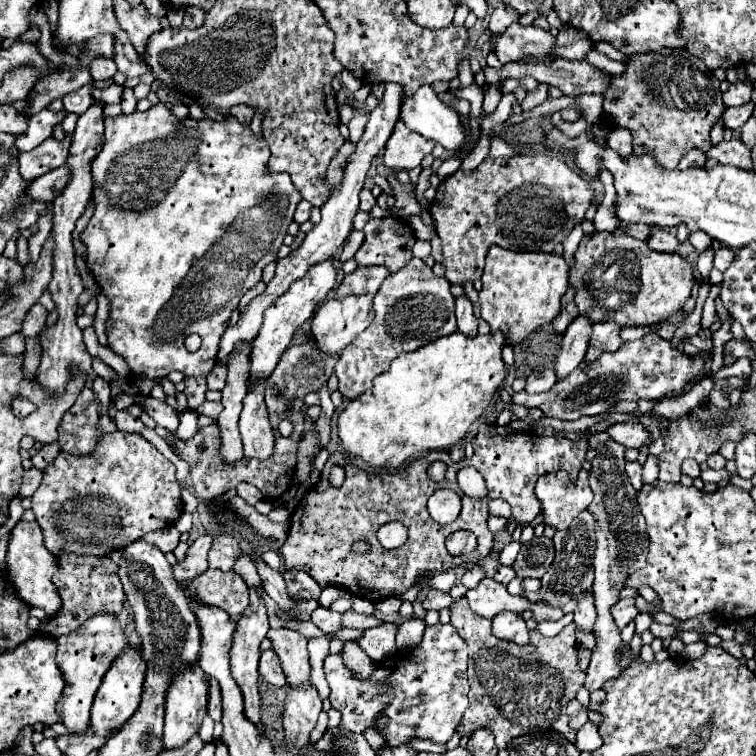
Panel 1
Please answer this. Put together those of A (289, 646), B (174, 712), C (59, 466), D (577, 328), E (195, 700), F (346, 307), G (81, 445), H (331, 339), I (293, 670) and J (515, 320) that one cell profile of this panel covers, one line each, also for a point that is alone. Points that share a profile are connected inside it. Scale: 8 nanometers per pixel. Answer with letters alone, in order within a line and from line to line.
A I
B E
C
D
F H
G
J

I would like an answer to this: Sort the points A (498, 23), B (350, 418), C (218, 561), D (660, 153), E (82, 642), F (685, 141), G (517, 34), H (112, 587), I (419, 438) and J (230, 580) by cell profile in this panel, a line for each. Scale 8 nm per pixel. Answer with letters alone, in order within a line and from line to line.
A
B I
C
D F
E
G
H
J

